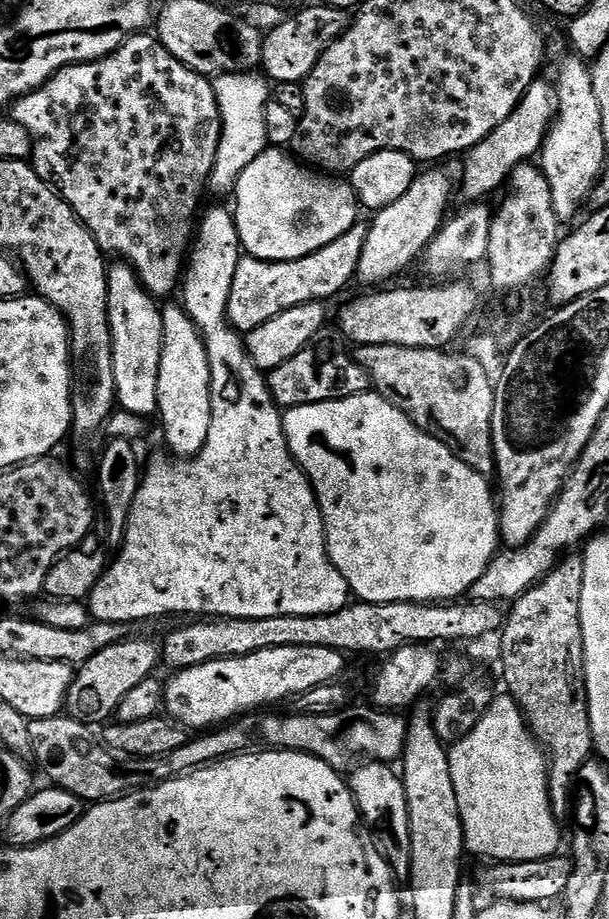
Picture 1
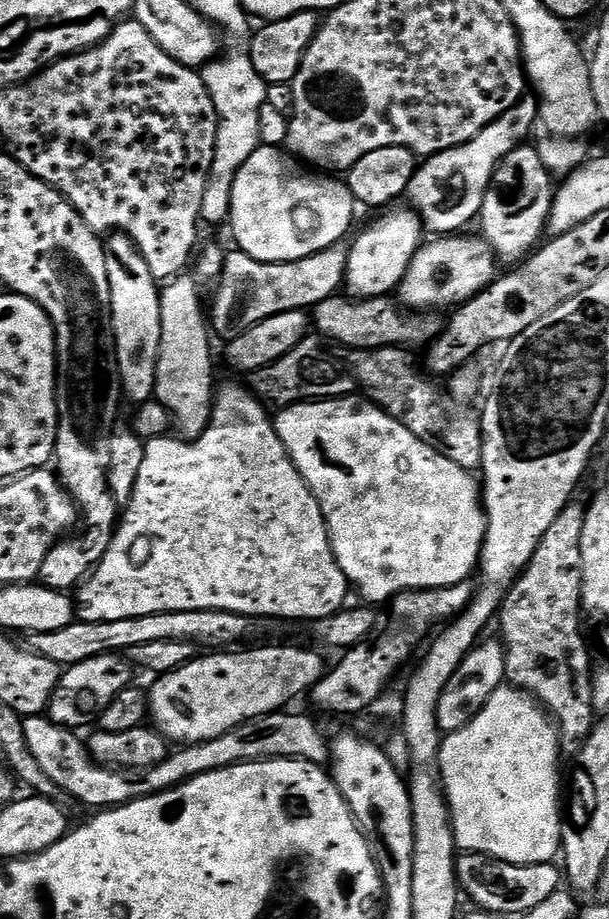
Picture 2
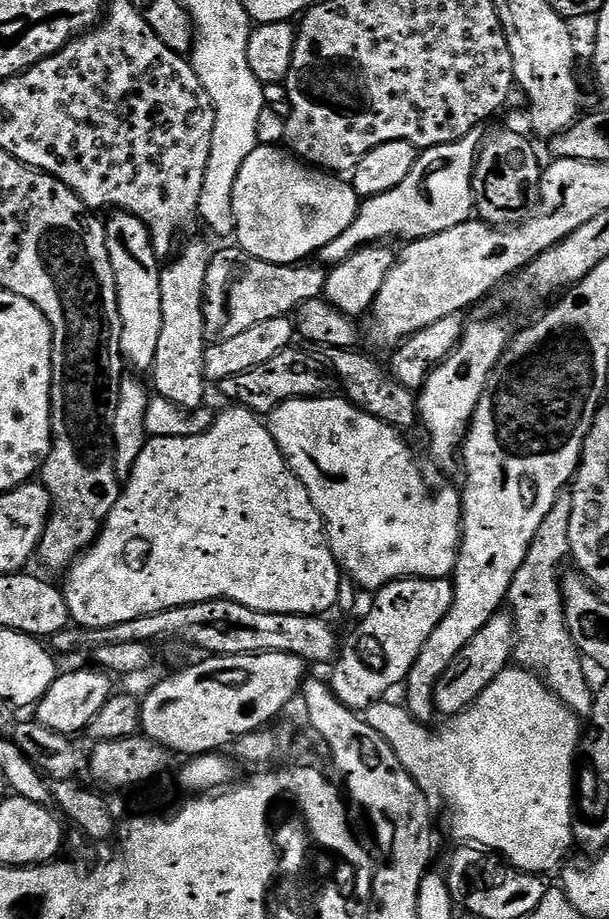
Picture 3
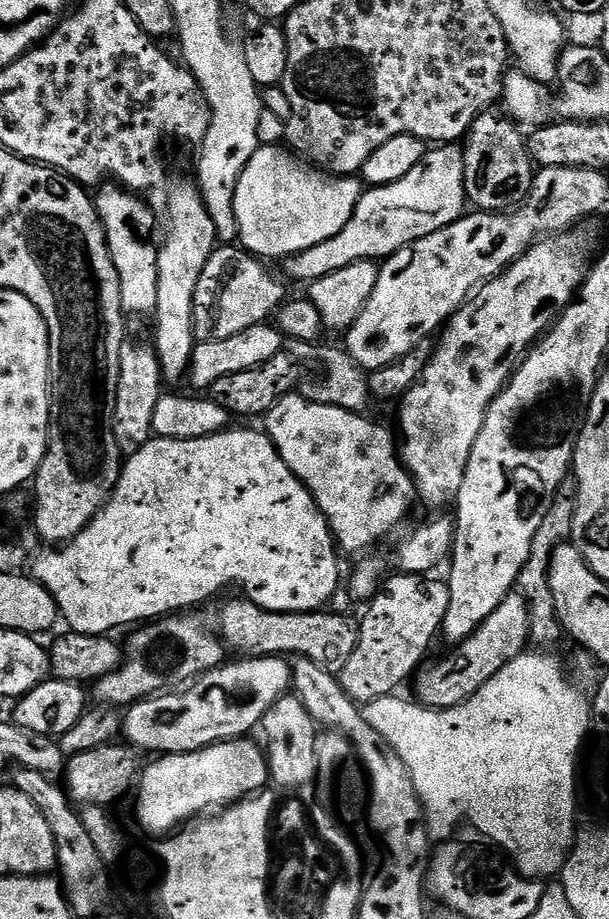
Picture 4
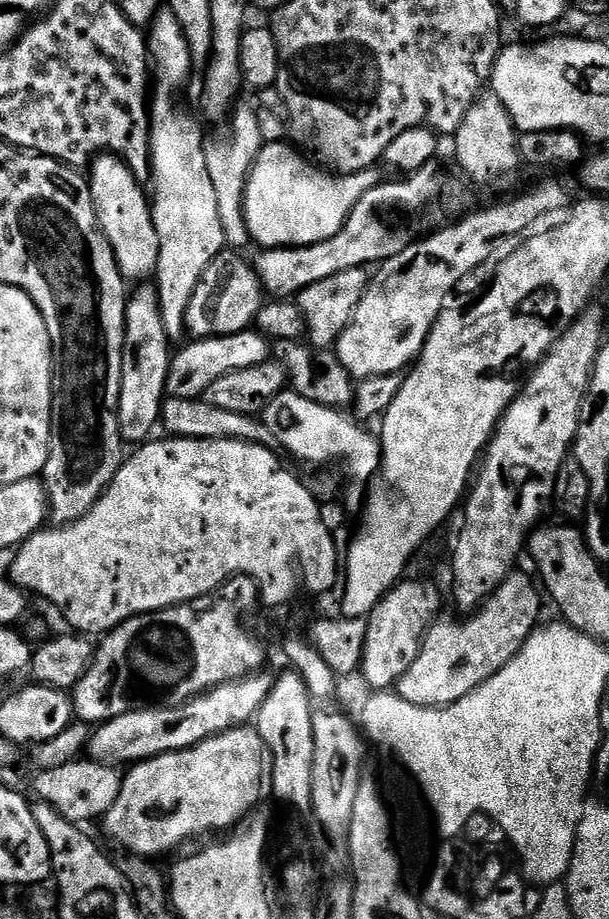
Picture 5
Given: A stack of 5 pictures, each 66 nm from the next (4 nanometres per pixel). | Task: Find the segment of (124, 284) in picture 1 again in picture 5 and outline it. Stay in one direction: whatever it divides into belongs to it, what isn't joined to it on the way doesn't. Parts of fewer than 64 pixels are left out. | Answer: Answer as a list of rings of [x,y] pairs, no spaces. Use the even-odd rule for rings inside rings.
[[[101,154],[90,165],[90,187],[92,201],[96,207],[96,221],[104,232],[104,237],[114,250],[114,258],[120,267],[125,281],[144,282],[156,271],[160,257],[158,234],[152,221],[152,206],[149,197],[142,189],[141,181],[136,179],[128,165],[119,157]]]

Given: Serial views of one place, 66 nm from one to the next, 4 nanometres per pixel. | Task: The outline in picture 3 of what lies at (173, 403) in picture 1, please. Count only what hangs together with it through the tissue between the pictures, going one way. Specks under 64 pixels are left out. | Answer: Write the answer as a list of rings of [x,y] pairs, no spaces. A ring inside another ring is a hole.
[[[200,240],[186,244],[179,249],[175,259],[168,262],[173,264],[165,263],[160,273],[162,335],[158,337],[158,354],[154,354],[150,384],[155,395],[176,403],[180,408],[197,409],[205,403],[204,283],[210,251]]]

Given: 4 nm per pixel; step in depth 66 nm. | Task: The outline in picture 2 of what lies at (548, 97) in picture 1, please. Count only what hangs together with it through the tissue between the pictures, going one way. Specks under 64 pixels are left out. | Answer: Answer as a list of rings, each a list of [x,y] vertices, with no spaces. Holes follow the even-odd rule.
[[[525,95],[513,108],[506,110],[506,114],[490,122],[486,130],[470,138],[470,142],[429,156],[417,167],[414,178],[410,178],[406,200],[413,204],[409,205],[424,221],[429,233],[456,234],[464,230],[460,228],[479,217],[496,167],[502,162],[502,158],[506,158],[506,154],[510,154],[510,150],[523,145],[533,135],[537,105],[535,95]]]

